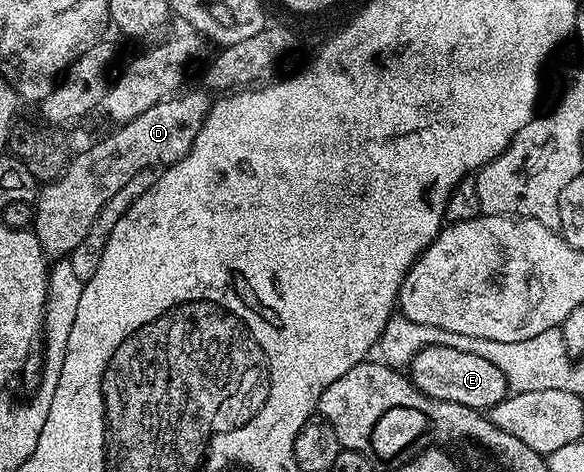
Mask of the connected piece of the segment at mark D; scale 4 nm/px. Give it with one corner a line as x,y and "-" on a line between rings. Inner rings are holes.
203,89
189,94
177,93
171,98
146,108
142,116
115,127
113,134
93,144
89,150
71,159
57,178
37,193
34,203
34,232
44,253
60,260
70,256
90,232
98,212
138,172
173,166
194,144
198,132
208,115
210,98

